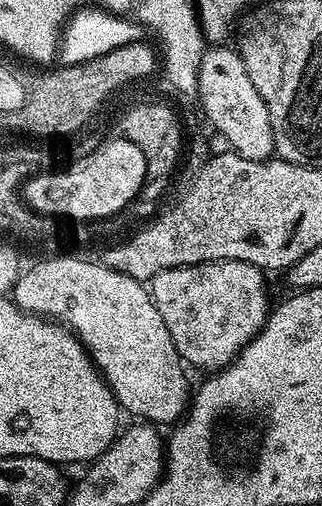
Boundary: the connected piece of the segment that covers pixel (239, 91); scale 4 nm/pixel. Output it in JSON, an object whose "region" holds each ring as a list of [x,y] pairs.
{"region":[[[211,46],[204,51],[199,63],[199,91],[197,101],[203,106],[203,112],[207,115],[207,120],[228,140],[230,151],[241,154],[250,160],[272,159],[275,151],[275,143],[271,137],[271,127],[269,126],[269,110],[265,110],[265,102],[261,94],[257,94],[257,86],[249,79],[249,74],[245,70],[245,62],[239,57],[238,51],[234,47]]]}

